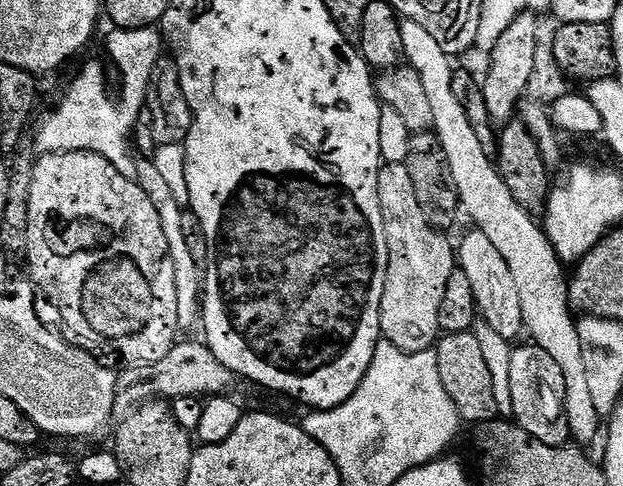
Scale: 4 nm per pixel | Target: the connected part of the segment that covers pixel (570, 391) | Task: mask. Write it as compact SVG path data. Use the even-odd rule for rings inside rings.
M401 18L399 25L404 59L407 66L414 68L418 77L422 77L422 89L426 89L430 110L434 112L434 134L446 149L446 161L450 161L450 173L454 173L454 185L458 189L463 214L468 214L476 222L473 223L475 230L486 233L487 239L494 244L494 249L498 249L498 253L502 253L502 258L506 260L518 289L524 331L536 338L533 339L535 346L546 349L546 353L558 361L558 369L562 369L562 377L566 381L564 404L572 439L588 445L599 431L601 434L602 416L594 407L582 361L577 320L572 308L568 306L569 276L565 264L556 256L543 226L529 211L522 209L518 201L514 201L510 189L506 189L506 181L502 181L493 156L482 149L482 144L474 133L474 125L470 125L470 117L466 117L466 109L462 109L458 97L454 97L453 60L442 49L442 45L438 45L438 41L434 41L434 37L430 37L430 33L418 25L418 21Z

